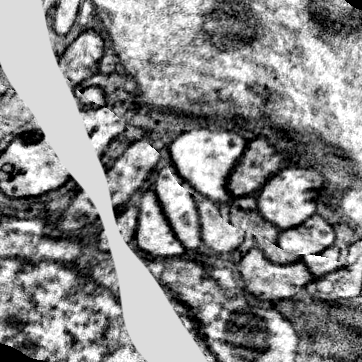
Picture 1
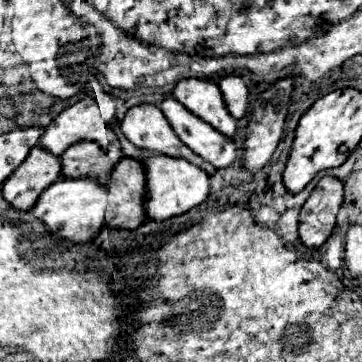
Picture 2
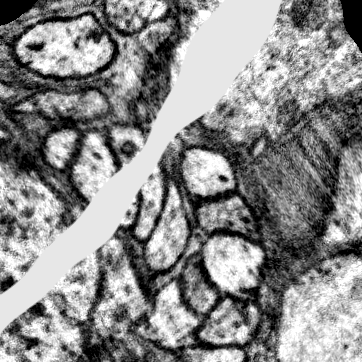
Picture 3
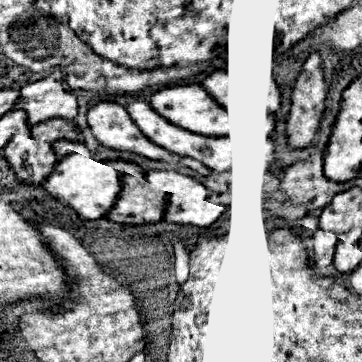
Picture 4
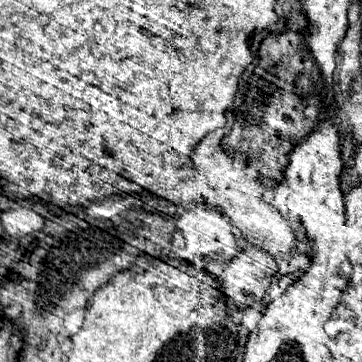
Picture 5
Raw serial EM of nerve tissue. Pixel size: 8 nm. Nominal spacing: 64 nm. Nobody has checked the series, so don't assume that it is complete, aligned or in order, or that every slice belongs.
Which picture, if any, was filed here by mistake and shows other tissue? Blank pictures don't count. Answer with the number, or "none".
5

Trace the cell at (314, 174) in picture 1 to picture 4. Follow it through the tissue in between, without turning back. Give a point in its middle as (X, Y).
(87, 181)

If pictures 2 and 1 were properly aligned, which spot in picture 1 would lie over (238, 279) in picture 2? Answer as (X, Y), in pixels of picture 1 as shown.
(176, 41)

